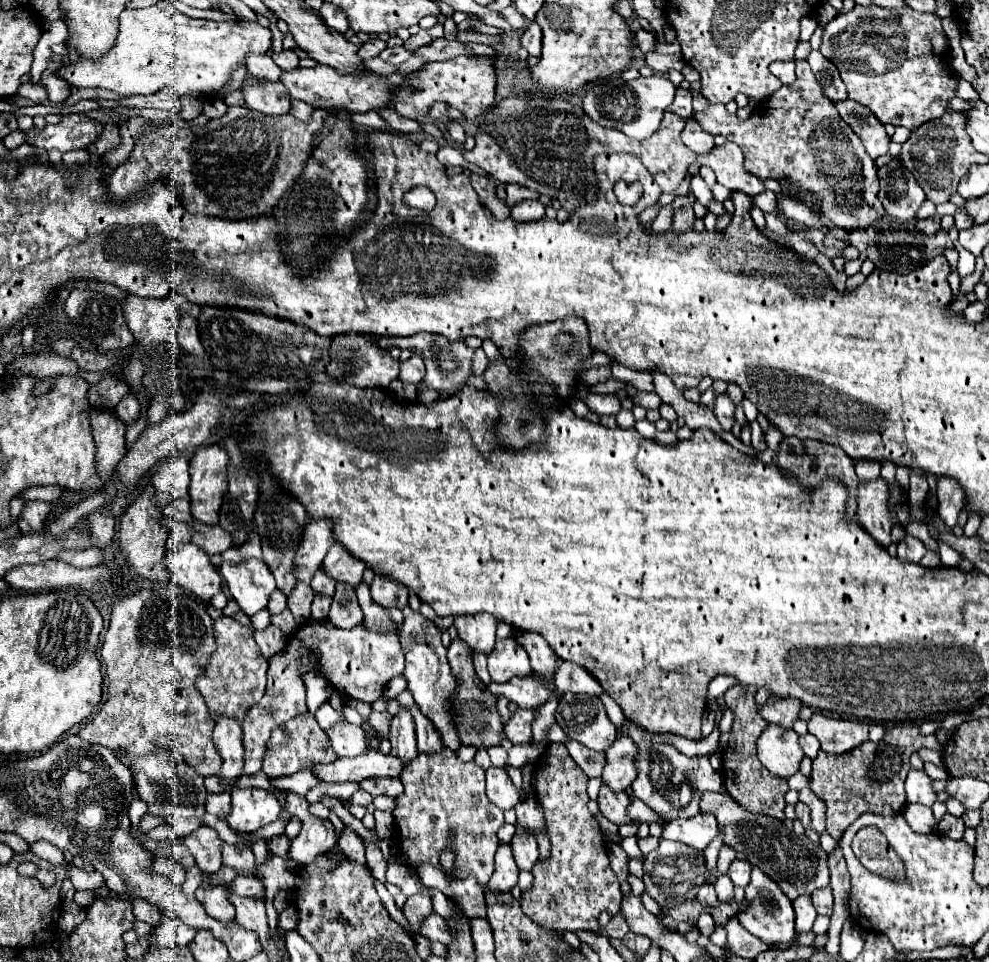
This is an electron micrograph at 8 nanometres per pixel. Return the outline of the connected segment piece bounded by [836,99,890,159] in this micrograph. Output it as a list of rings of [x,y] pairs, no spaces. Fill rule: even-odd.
[[[850,99],[836,103],[836,107],[838,107],[840,117],[860,137],[862,145],[866,147],[866,151],[872,159],[878,159],[880,155],[888,153],[890,137],[886,135],[884,125],[880,125],[880,121],[870,113],[870,109],[866,109],[860,103],[854,103]]]

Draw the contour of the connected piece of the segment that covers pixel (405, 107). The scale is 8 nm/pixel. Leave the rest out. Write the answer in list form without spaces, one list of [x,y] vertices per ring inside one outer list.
[[[456,57],[442,63],[426,63],[418,73],[410,75],[410,81],[394,93],[394,109],[406,119],[420,121],[428,115],[434,103],[446,103],[464,113],[468,119],[476,119],[496,101],[496,67],[486,57]]]

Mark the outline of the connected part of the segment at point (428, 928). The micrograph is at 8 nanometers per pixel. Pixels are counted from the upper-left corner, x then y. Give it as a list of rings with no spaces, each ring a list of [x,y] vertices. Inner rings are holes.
[[[436,913],[428,915],[426,921],[422,921],[420,935],[428,937],[430,941],[440,941],[440,943],[444,943],[444,945],[448,945],[450,939],[452,939],[452,935],[450,935],[450,931],[448,931],[448,927],[446,927],[446,919],[442,919],[442,917],[436,915]]]

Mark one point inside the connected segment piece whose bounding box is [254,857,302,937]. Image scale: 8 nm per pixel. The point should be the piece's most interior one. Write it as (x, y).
(276, 877)

